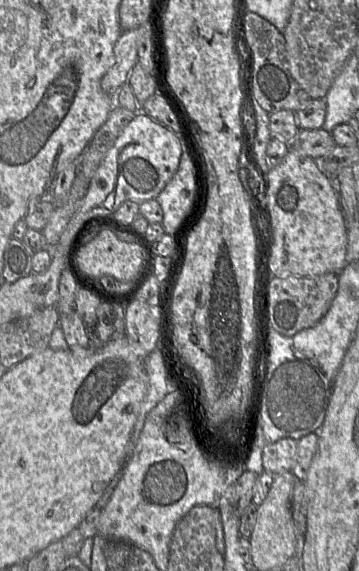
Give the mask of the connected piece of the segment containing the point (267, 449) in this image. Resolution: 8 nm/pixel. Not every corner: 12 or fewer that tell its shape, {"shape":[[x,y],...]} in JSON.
{"shape":[[283,438],[267,443],[262,451],[264,471],[291,472],[297,442]]}

